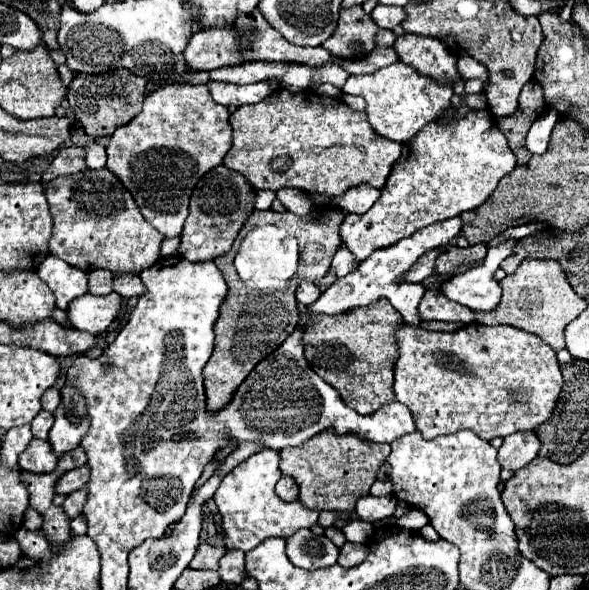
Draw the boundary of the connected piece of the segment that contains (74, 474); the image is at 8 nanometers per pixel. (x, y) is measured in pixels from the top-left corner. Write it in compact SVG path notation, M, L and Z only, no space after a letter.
M81 465L77 469L71 469L67 471L59 481L57 481L57 493L63 493L63 495L69 495L77 489L81 489L83 485L87 485L89 481L89 465Z

